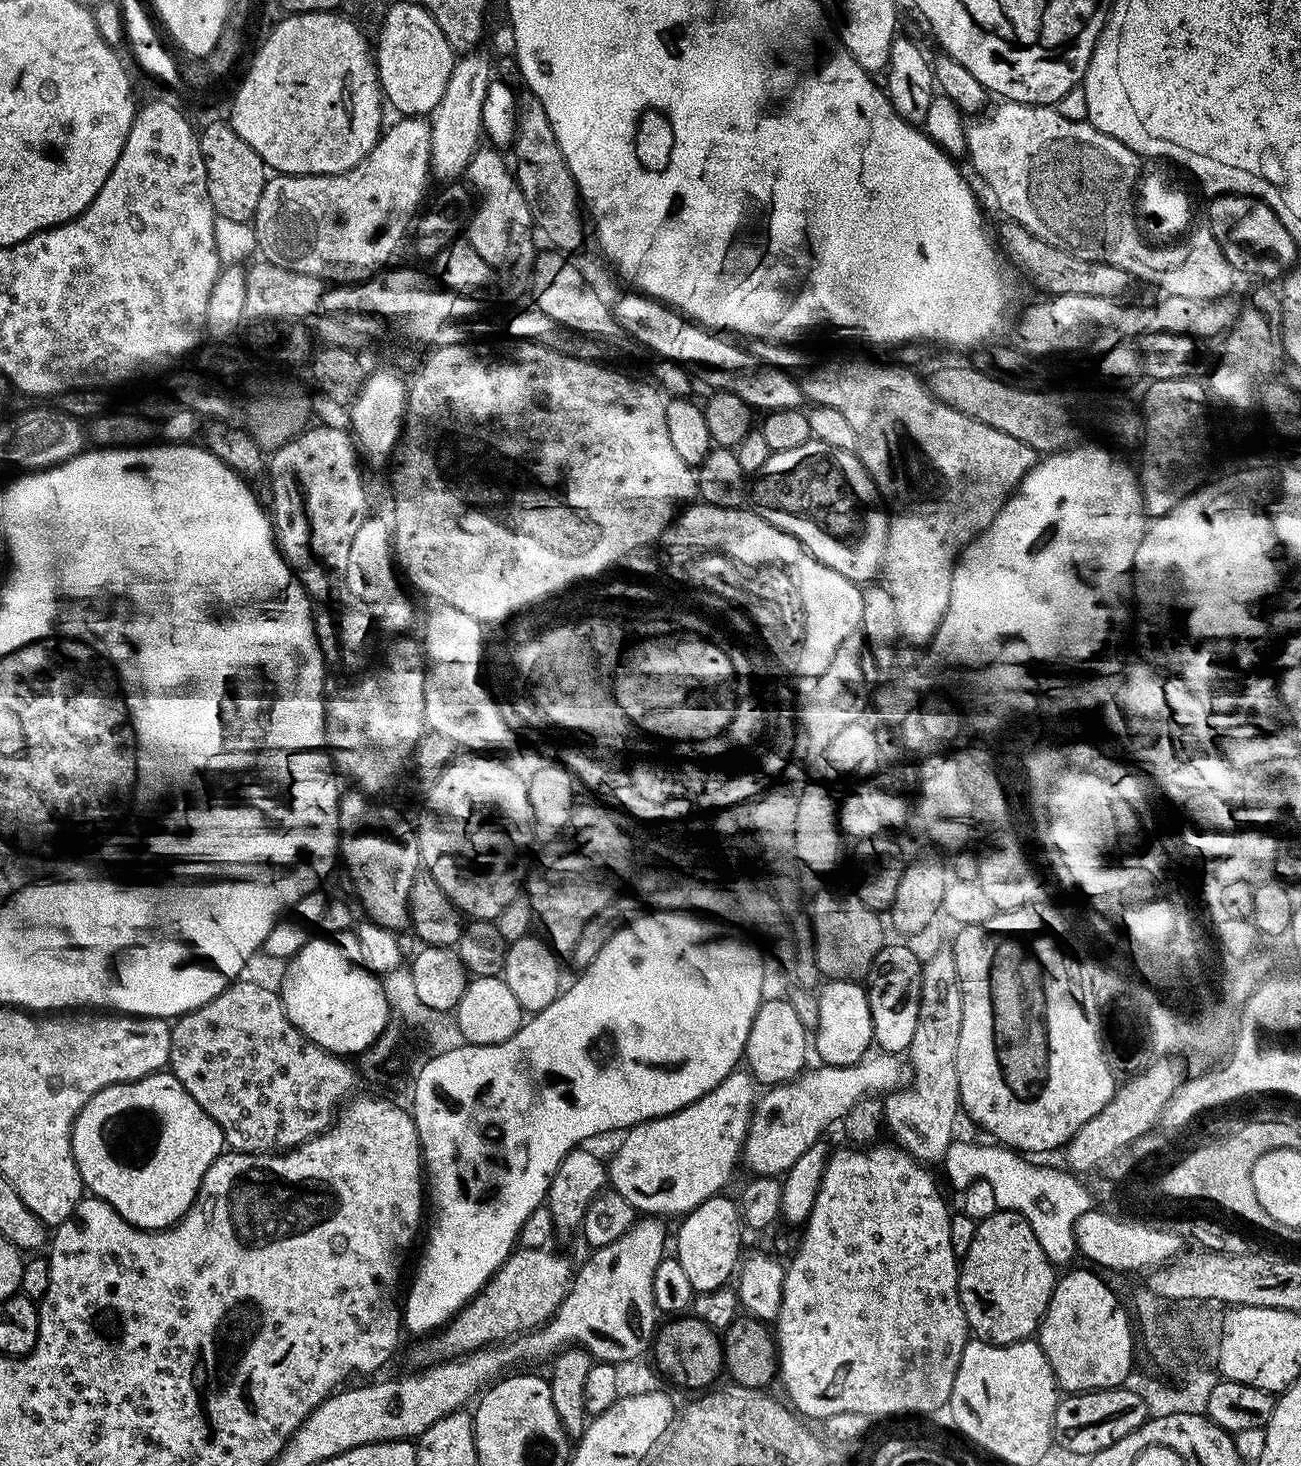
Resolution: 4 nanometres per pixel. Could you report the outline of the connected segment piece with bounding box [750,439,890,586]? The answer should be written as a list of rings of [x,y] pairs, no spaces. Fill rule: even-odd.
[[[810,439],[802,446],[794,446],[794,450],[773,452],[753,480],[750,496],[761,504],[761,509],[785,512],[808,524],[817,524],[826,535],[844,543],[811,545],[816,560],[861,586],[875,581],[879,577],[876,575],[885,571],[890,516],[885,509],[883,512],[876,508],[876,483],[855,451]]]

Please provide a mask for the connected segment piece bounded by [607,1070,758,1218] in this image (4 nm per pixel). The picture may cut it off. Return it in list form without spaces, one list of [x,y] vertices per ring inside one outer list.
[[[747,1070],[731,1072],[714,1090],[702,1094],[693,1104],[679,1108],[670,1116],[660,1116],[657,1120],[647,1120],[627,1129],[623,1133],[624,1141],[616,1148],[612,1164],[607,1165],[611,1187],[626,1202],[636,1207],[637,1213],[651,1214],[656,1218],[668,1216],[683,1217],[706,1198],[723,1193],[732,1176],[736,1164],[741,1163],[744,1139],[752,1121],[752,1110],[758,1099],[758,1085]]]

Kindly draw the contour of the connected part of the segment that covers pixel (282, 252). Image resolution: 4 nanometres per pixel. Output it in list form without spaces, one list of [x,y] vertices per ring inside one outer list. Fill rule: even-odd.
[[[400,118],[393,128],[385,127],[374,150],[349,172],[333,176],[273,175],[265,179],[262,198],[258,198],[254,227],[259,255],[282,270],[310,274],[337,285],[369,280],[388,264],[404,235],[409,235],[431,176],[431,123],[424,118]]]

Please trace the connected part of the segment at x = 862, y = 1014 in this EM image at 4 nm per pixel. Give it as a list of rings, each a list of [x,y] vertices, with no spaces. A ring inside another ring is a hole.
[[[828,980],[825,988],[819,989],[818,1002],[818,1026],[814,1031],[814,1052],[820,1055],[820,1064],[830,1066],[850,1066],[859,1064],[861,1060],[869,1055],[873,1047],[872,1019],[870,1018],[870,1006],[868,1005],[868,994],[863,983],[854,980]]]

